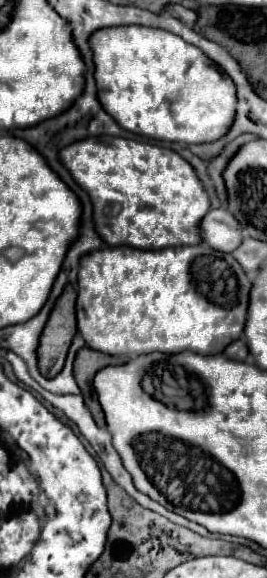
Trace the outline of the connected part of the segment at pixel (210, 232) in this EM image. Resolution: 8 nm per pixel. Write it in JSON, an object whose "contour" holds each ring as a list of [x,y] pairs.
{"contour":[[[219,208],[211,210],[203,222],[201,222],[203,242],[207,242],[211,248],[219,252],[233,252],[239,248],[239,242],[243,242],[243,230],[239,228],[239,222],[231,212]]]}

